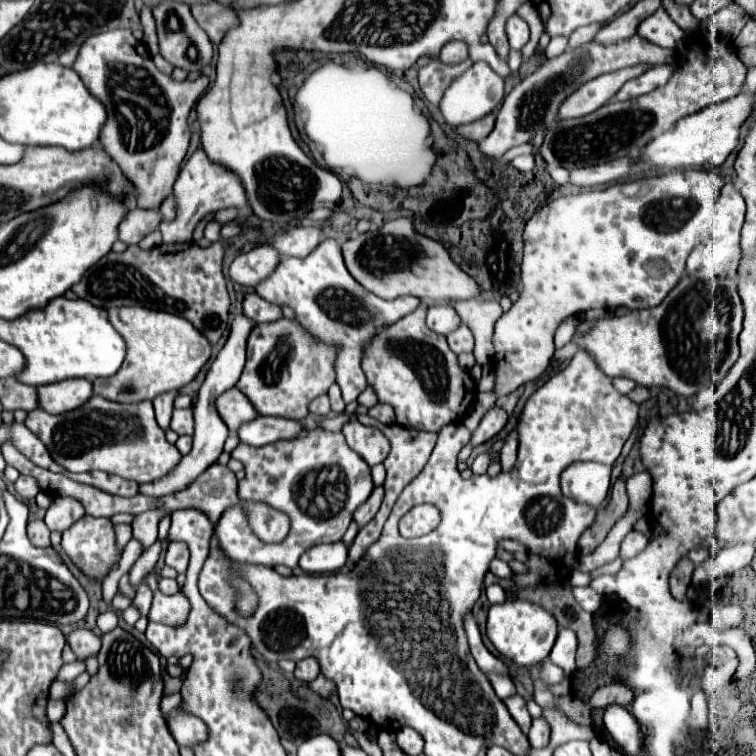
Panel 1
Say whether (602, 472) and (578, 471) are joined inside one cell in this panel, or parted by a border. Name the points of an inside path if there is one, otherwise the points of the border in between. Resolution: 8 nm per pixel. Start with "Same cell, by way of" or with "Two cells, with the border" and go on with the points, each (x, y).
Same cell, by way of (590, 472)

